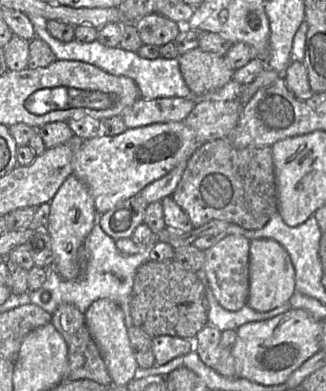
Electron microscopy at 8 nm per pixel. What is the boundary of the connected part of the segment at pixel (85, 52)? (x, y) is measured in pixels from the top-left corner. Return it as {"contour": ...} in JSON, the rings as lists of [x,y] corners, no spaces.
{"contour":[[[31,18],[35,27],[36,36],[45,41],[58,60],[77,60],[92,64],[101,70],[115,75],[131,78],[137,84],[142,99],[152,100],[157,98],[179,97],[195,101],[232,101],[240,100],[244,85],[235,81],[230,81],[219,90],[210,92],[203,97],[196,97],[186,85],[180,70],[178,59],[144,59],[136,52],[124,50],[120,47],[107,47],[98,40],[83,43],[76,39],[69,42],[62,42],[53,36],[47,30],[46,23],[48,20],[43,18]]]}

